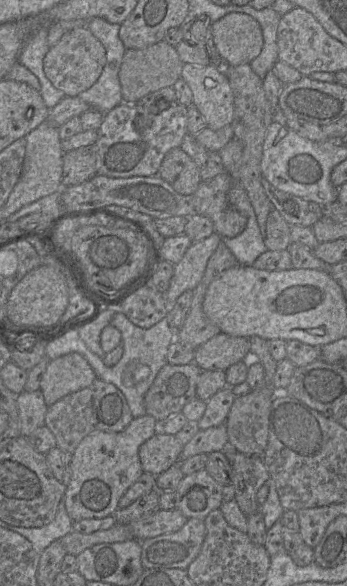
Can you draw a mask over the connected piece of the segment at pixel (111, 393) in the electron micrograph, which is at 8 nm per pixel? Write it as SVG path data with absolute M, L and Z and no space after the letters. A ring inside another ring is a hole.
M98 378L90 386L68 394L49 406L45 415L45 425L55 436L57 447L63 453L62 483L67 486L70 482L71 460L84 437L96 431L121 432L132 420L133 416L123 393L115 385Z

